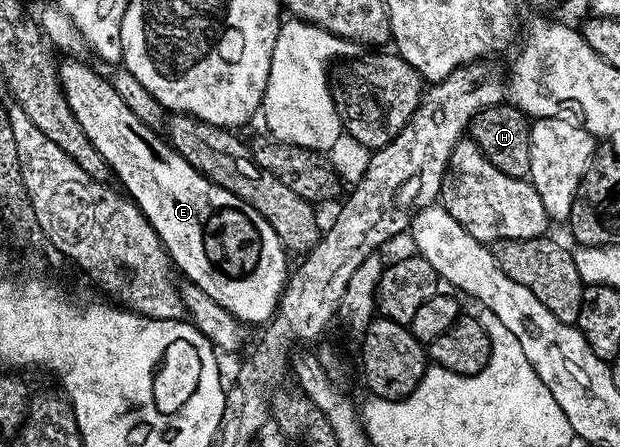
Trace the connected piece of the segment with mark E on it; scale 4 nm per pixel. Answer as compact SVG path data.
M71 57L65 62L68 63L58 64L59 80L69 101L69 109L73 109L73 117L77 117L77 125L85 129L85 137L89 137L97 153L105 157L110 174L119 178L118 186L127 198L138 205L139 212L147 218L149 225L153 225L174 270L180 276L183 274L190 286L201 289L201 293L209 293L217 305L233 313L241 324L266 324L276 314L279 297L287 286L289 274L289 255L277 233L273 233L273 225L269 225L269 221L265 221L265 217L261 217L253 205L241 201L241 197L229 193L229 189L221 185L210 183L200 171L189 165L189 161L182 159L172 149L158 130L139 121L133 110L118 96L110 78L103 76L102 79L78 58Z

